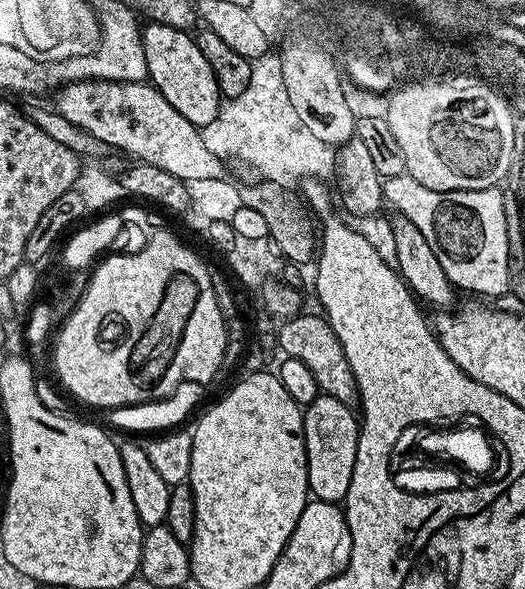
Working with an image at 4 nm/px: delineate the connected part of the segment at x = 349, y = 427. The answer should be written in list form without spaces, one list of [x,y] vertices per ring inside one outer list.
[[[322,400],[307,411],[305,427],[309,433],[309,471],[314,499],[325,508],[344,507],[355,480],[355,468],[359,468],[362,419],[351,416],[343,404]]]

